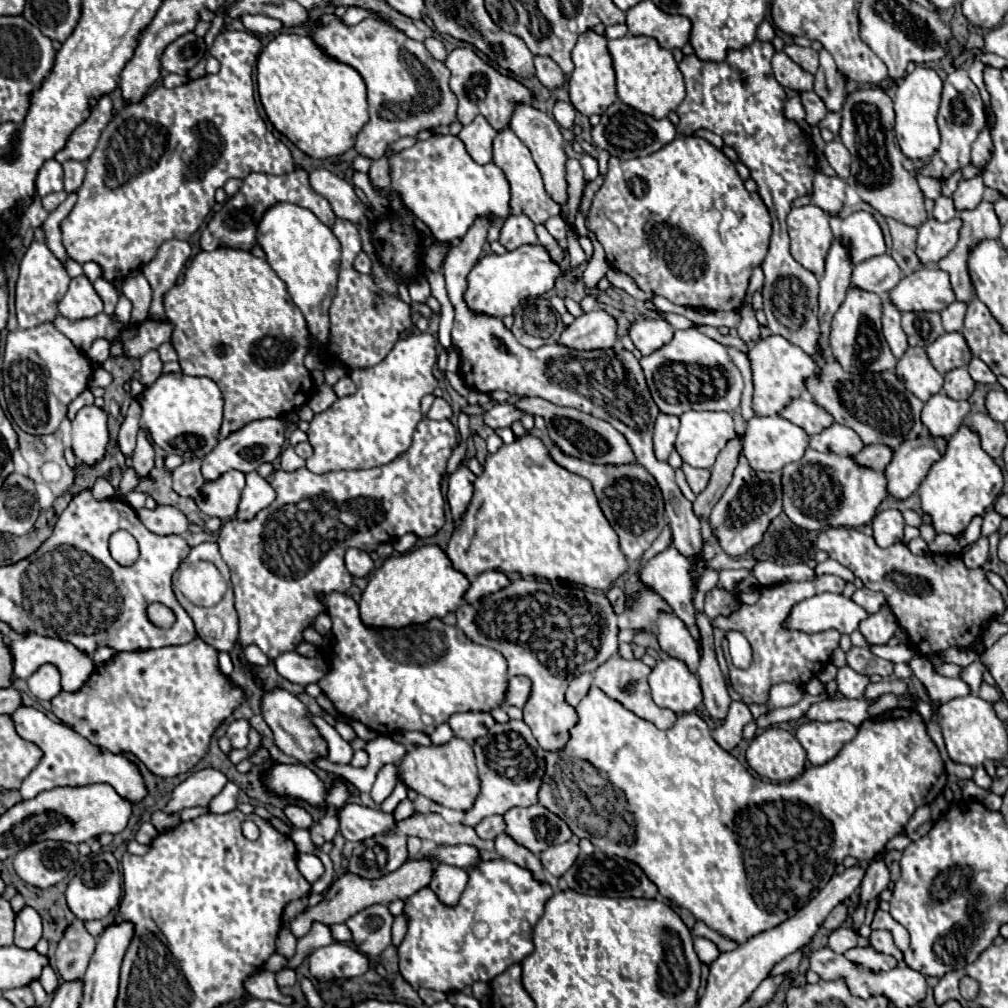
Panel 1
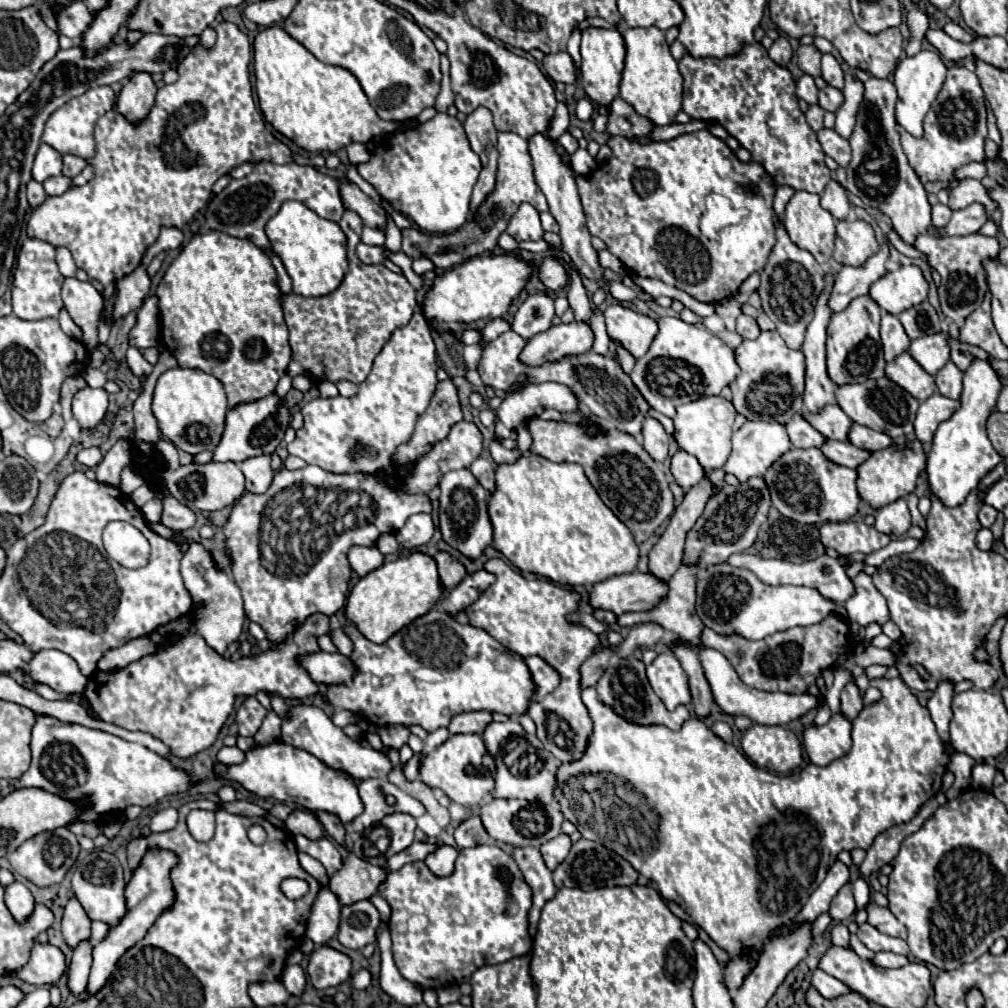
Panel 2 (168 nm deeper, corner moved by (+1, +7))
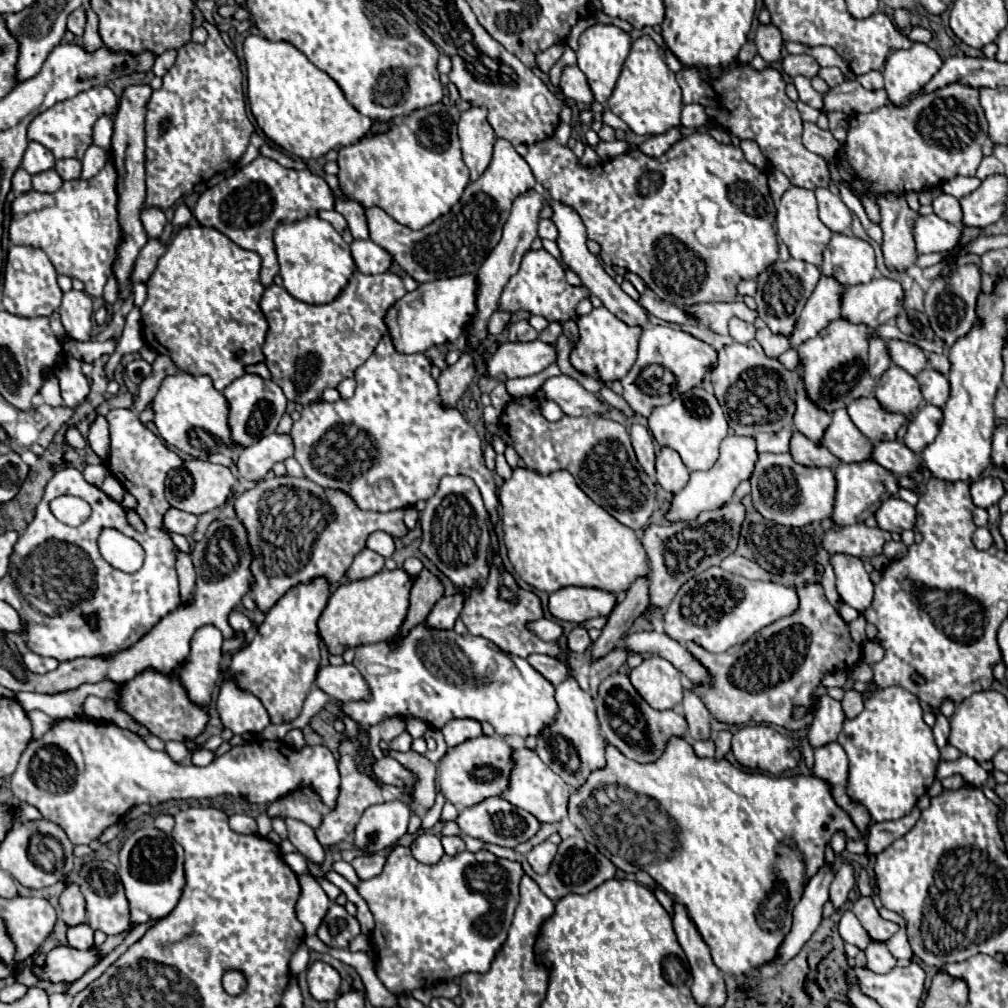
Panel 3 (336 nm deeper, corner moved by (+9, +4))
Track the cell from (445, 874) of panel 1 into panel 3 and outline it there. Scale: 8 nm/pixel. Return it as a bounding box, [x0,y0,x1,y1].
[410,831,444,865]

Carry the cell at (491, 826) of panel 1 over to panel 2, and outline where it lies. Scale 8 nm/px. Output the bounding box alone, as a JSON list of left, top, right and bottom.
[454,814,492,850]

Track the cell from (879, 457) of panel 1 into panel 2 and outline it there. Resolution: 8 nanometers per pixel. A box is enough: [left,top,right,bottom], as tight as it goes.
[822,440,870,468]

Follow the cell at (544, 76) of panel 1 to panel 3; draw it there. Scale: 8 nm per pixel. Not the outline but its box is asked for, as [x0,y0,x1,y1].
[560,65,594,107]

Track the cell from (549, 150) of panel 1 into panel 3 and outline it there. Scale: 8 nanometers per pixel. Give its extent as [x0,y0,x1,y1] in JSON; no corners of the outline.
[548,201,648,327]

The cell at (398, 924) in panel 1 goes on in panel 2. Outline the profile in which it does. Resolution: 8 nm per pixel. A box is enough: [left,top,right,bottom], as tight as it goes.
[378,926,422,1004]

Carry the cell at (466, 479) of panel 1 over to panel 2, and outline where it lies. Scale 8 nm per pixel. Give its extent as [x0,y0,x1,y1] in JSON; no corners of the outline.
[440,468,492,558]

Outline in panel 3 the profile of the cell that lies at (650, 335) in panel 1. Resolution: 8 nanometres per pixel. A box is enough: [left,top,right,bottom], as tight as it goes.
[570,307,642,381]

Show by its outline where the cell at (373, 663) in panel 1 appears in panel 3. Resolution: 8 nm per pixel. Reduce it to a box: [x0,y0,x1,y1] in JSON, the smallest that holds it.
[342,625,558,739]

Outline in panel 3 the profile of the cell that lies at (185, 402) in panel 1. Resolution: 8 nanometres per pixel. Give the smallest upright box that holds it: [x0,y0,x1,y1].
[154,373,232,459]

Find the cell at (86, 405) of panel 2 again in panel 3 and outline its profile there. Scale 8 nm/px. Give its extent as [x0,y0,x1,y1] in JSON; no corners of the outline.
[54,357,90,409]

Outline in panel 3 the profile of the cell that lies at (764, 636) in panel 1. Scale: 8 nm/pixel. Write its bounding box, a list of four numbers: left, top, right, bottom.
[684,584,862,731]

